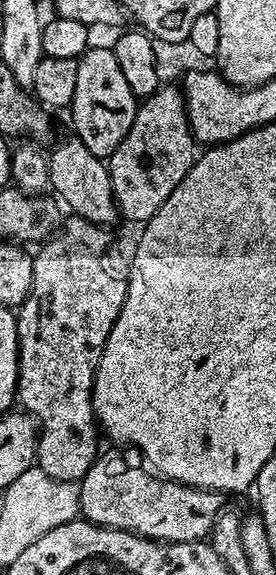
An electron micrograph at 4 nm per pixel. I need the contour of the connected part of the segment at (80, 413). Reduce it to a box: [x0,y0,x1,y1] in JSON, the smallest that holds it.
[17,216,127,482]

